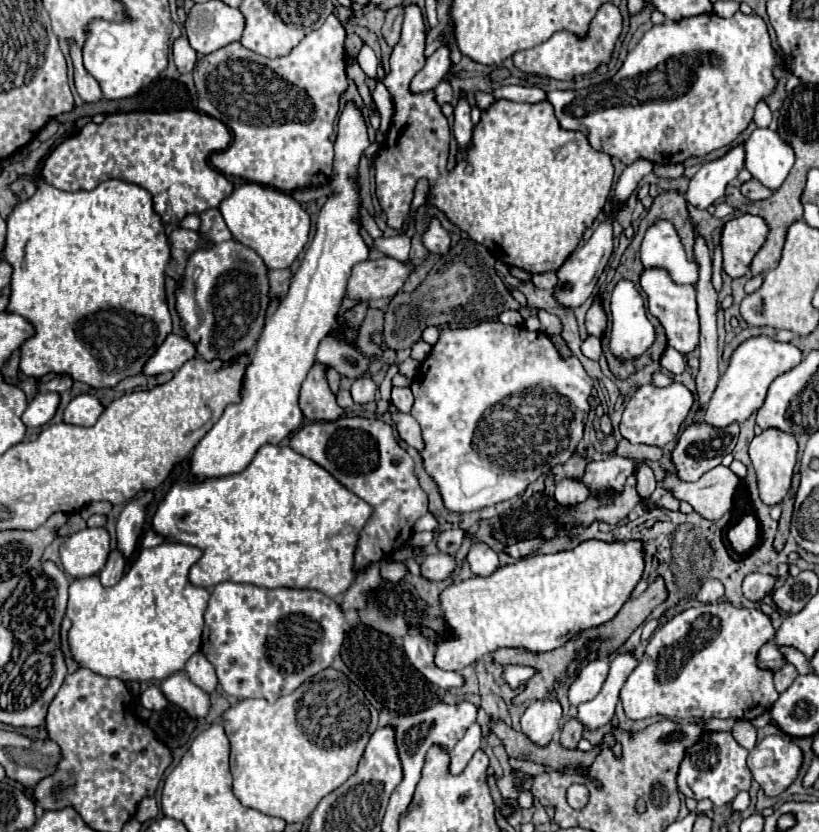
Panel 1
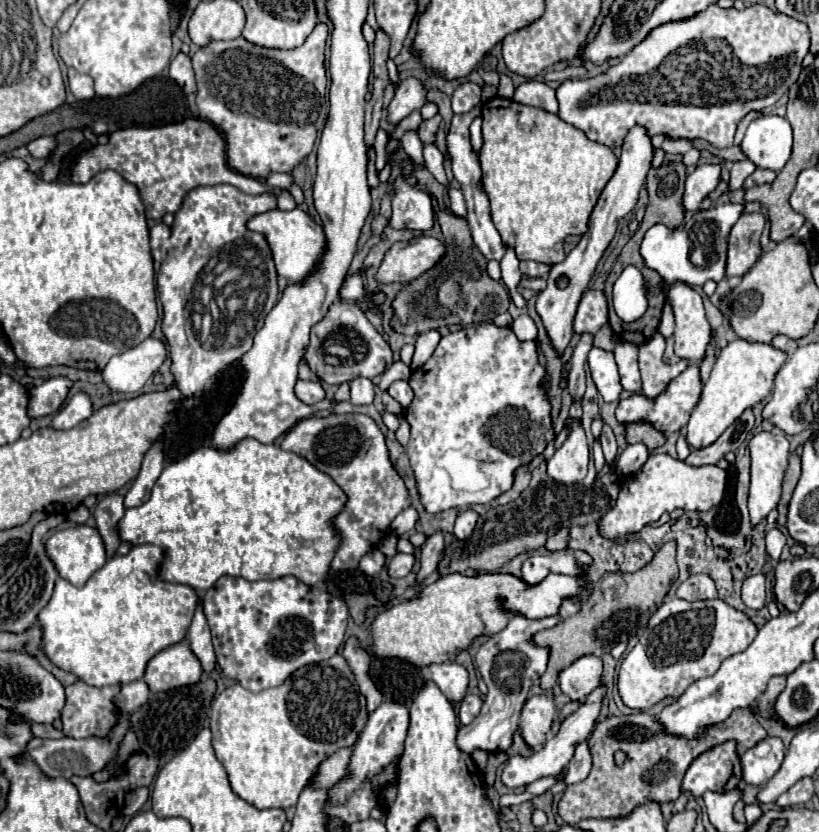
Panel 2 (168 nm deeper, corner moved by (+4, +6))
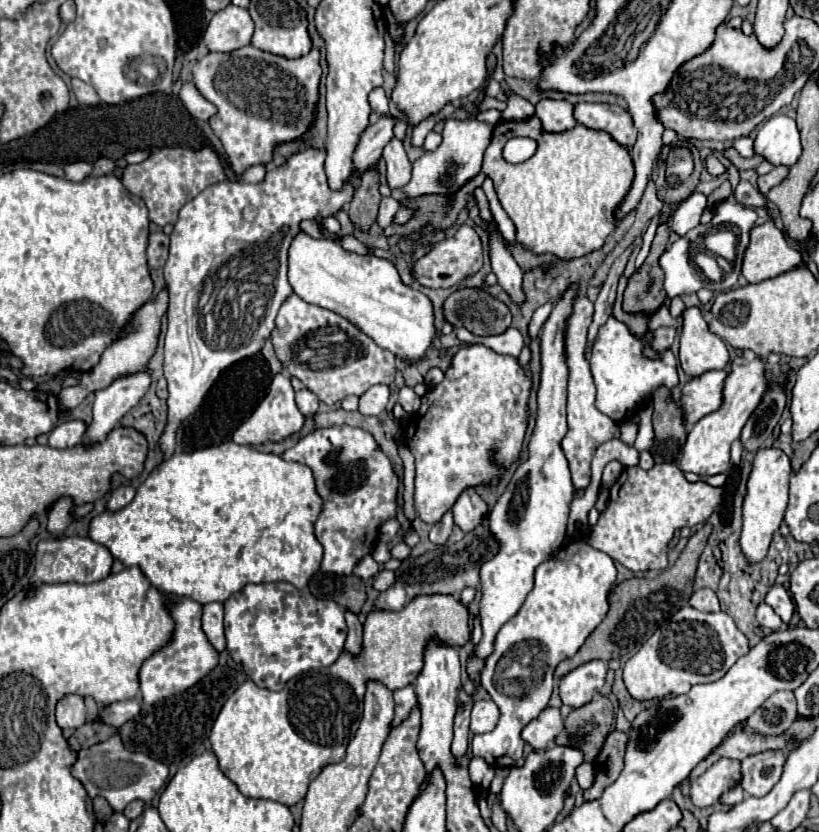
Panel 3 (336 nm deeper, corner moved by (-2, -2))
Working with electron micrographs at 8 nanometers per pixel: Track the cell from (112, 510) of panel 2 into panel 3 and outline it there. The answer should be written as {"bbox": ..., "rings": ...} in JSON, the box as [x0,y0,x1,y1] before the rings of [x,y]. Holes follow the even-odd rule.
{"bbox":[108,486,136,512],"rings":[[[120,486],[118,490],[112,492],[110,500],[108,500],[108,510],[110,512],[116,512],[116,510],[122,510],[124,506],[128,506],[132,502],[132,498],[136,496],[136,490],[132,486]]]}

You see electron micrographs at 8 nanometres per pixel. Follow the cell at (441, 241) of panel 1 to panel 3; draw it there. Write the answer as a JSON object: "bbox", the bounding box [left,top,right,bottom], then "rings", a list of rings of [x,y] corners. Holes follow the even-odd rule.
{"bbox":[382,138,412,188],"rings":[[[398,138],[390,140],[390,144],[386,144],[382,156],[388,166],[388,170],[386,170],[388,186],[390,188],[404,188],[410,182],[412,162],[408,160],[408,154],[406,154],[402,142]]]}

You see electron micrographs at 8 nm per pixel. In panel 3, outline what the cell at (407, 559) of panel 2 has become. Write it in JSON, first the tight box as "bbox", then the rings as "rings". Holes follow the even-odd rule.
{"bbox":[374,570,396,592],"rings":[[[382,570],[374,578],[374,588],[380,590],[380,592],[384,592],[384,590],[388,590],[394,584],[394,580],[396,580],[396,574],[392,570]]]}

